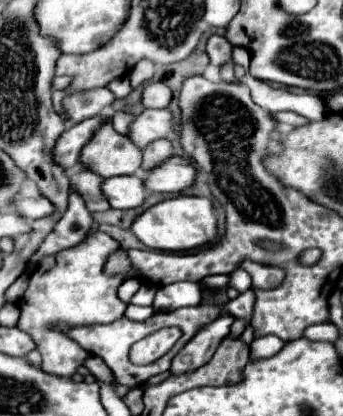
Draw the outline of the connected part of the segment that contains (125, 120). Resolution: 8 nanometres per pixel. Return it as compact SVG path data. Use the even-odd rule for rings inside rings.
M114 112L114 116L112 116L114 130L116 130L118 134L128 134L128 126L130 126L132 120L134 120L134 116L128 114L128 112Z

